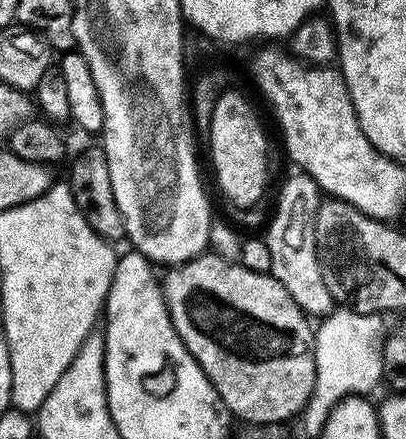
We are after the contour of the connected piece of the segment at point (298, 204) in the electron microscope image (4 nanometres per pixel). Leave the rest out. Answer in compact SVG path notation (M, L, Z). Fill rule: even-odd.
M296 171L293 174L280 189L280 198L276 201L276 214L268 225L268 233L266 232L272 268L270 276L278 279L282 287L286 287L290 299L294 299L294 303L298 303L300 310L309 318L323 319L334 309L334 302L322 279L316 250L314 223L322 194L316 181L307 173Z

